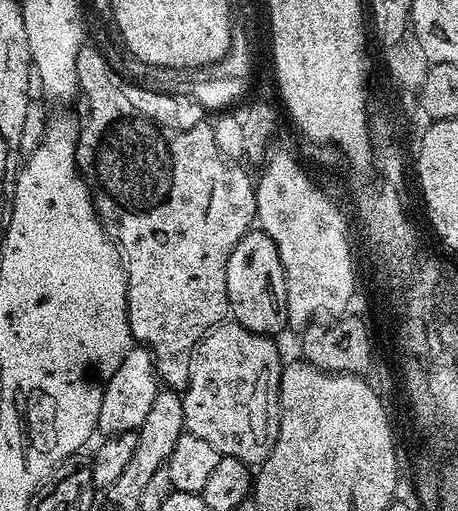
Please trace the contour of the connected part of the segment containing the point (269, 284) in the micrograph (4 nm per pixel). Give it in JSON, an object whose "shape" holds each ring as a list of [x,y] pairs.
{"shape":[[[251,230],[240,238],[228,258],[226,293],[230,299],[229,315],[237,323],[243,324],[249,332],[274,338],[282,327],[287,327],[286,271],[276,242],[268,233]]]}

